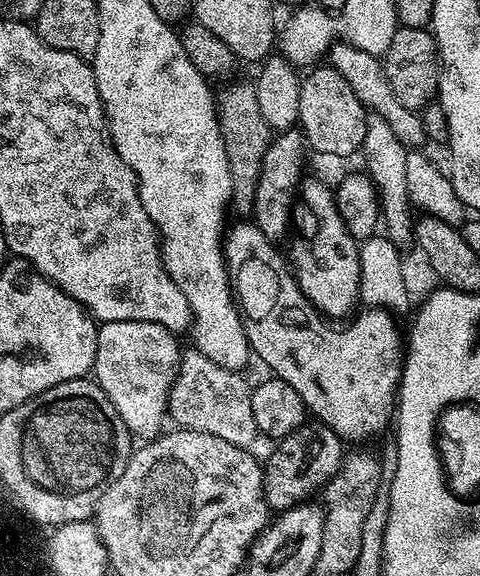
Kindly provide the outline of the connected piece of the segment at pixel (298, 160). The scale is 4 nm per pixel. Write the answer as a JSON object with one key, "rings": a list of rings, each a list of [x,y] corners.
{"rings":[[[294,126],[278,131],[267,146],[267,154],[263,154],[263,168],[259,170],[259,187],[255,190],[255,206],[252,223],[257,229],[274,242],[281,242],[285,231],[291,228],[291,209],[299,196],[303,179],[301,171],[305,168],[305,134],[300,127]]]}

